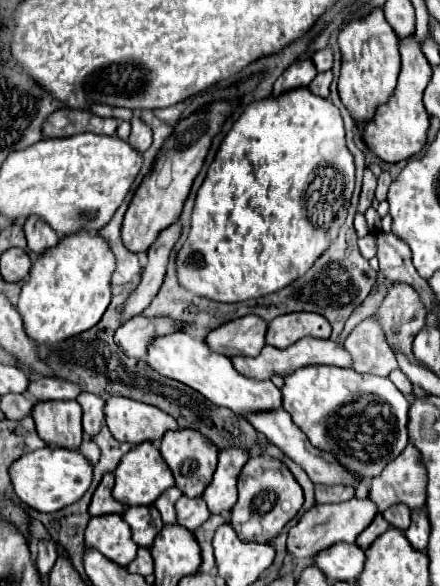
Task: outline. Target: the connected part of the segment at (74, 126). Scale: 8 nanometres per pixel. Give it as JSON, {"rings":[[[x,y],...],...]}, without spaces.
{"rings":[[[57,109],[43,123],[43,137],[71,137],[77,133],[99,133],[99,135],[115,135],[119,121],[97,117],[89,111],[73,111],[73,109]]]}

